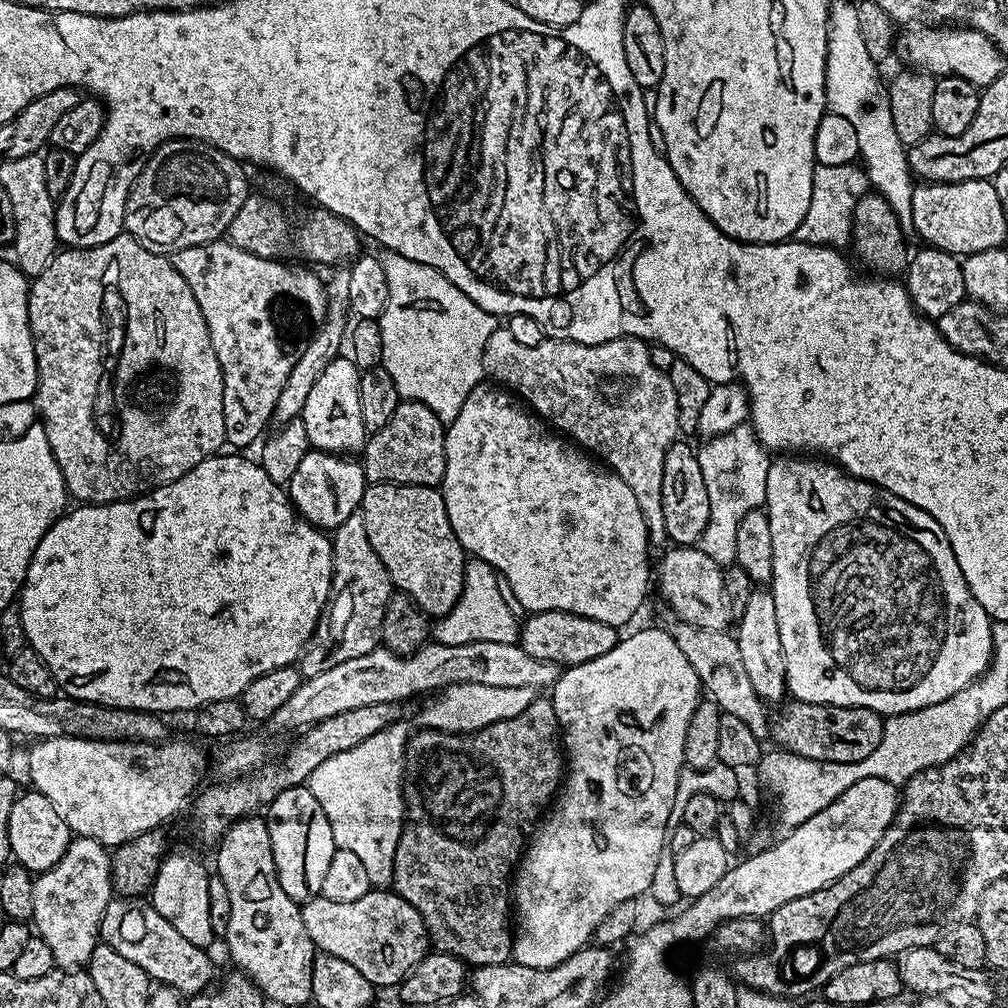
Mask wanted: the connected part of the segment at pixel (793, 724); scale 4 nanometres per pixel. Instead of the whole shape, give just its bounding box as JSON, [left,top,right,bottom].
[770,698,885,762]

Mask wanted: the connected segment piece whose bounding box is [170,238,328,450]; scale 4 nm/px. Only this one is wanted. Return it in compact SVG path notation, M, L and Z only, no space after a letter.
M227 238L178 250L171 253L170 259L198 301L198 310L202 310L202 318L206 318L210 330L210 346L214 346L214 354L218 354L218 366L222 370L222 422L226 426L224 439L236 447L233 449L248 450L244 448L255 445L265 435L274 402L278 402L278 394L282 394L282 386L286 386L294 362L298 362L313 331L324 323L328 314L325 281L304 268L291 268L288 264L279 264L279 259L267 260L250 254Z

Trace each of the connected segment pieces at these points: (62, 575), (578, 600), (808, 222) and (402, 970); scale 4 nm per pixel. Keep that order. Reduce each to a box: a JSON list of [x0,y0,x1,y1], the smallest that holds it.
[[18,454,332,714],[442,382,650,626],[795,163,869,246],[301,890,430,989]]

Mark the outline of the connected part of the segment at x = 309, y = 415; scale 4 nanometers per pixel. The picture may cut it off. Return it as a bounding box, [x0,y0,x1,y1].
[304,358,366,454]

